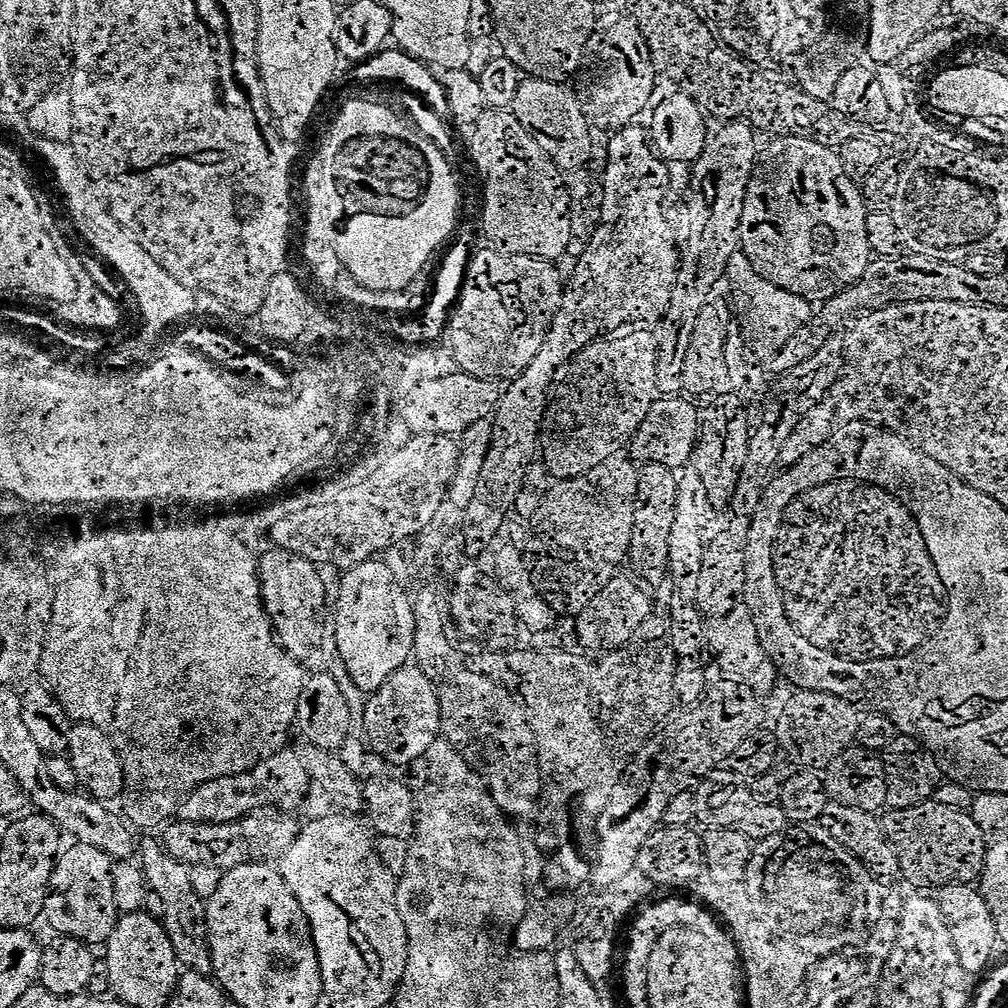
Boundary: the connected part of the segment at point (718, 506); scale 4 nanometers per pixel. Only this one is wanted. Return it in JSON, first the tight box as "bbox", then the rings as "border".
{"bbox":[691,393,752,511],"border":[[[734,393],[726,394],[726,404],[723,410],[711,416],[701,427],[701,437],[691,465],[699,473],[706,489],[708,505],[715,511],[725,511],[733,500],[734,491],[738,488],[738,481],[742,468],[746,464],[749,453],[749,438],[752,429],[749,426],[747,410],[741,399]]]}

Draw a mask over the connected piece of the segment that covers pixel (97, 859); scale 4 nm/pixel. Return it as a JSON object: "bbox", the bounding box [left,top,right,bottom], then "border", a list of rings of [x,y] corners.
{"bbox":[46,842,122,946],"border":[[[79,842],[56,861],[53,872],[46,920],[52,923],[53,933],[97,946],[115,937],[122,913],[115,902],[114,860],[109,853]]]}

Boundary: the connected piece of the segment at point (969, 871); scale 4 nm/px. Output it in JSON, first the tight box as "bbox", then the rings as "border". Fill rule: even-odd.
{"bbox":[896,802,990,885],"border":[[[925,802],[907,809],[896,820],[896,840],[903,863],[928,884],[975,885],[990,860],[990,844],[981,821],[971,811],[954,809],[937,802]]]}

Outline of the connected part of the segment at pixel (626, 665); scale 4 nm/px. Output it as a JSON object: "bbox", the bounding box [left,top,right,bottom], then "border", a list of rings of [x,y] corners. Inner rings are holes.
{"bbox":[462,641,678,854],"border":[[[476,641],[465,645],[462,655],[467,668],[504,685],[504,689],[520,703],[526,722],[530,722],[530,730],[534,730],[541,777],[540,807],[534,833],[537,846],[545,854],[553,854],[571,845],[577,832],[591,833],[595,829],[597,819],[602,818],[602,810],[606,810],[606,802],[610,802],[614,794],[612,786],[619,784],[617,776],[624,776],[627,770],[625,759],[630,757],[631,752],[637,751],[637,745],[646,736],[655,736],[661,725],[671,717],[668,715],[672,707],[678,704],[674,688],[676,670],[673,667],[676,655],[670,647],[659,643],[641,647],[641,652],[616,650],[611,653],[613,656],[600,661],[587,660],[567,650],[497,650]]]}

